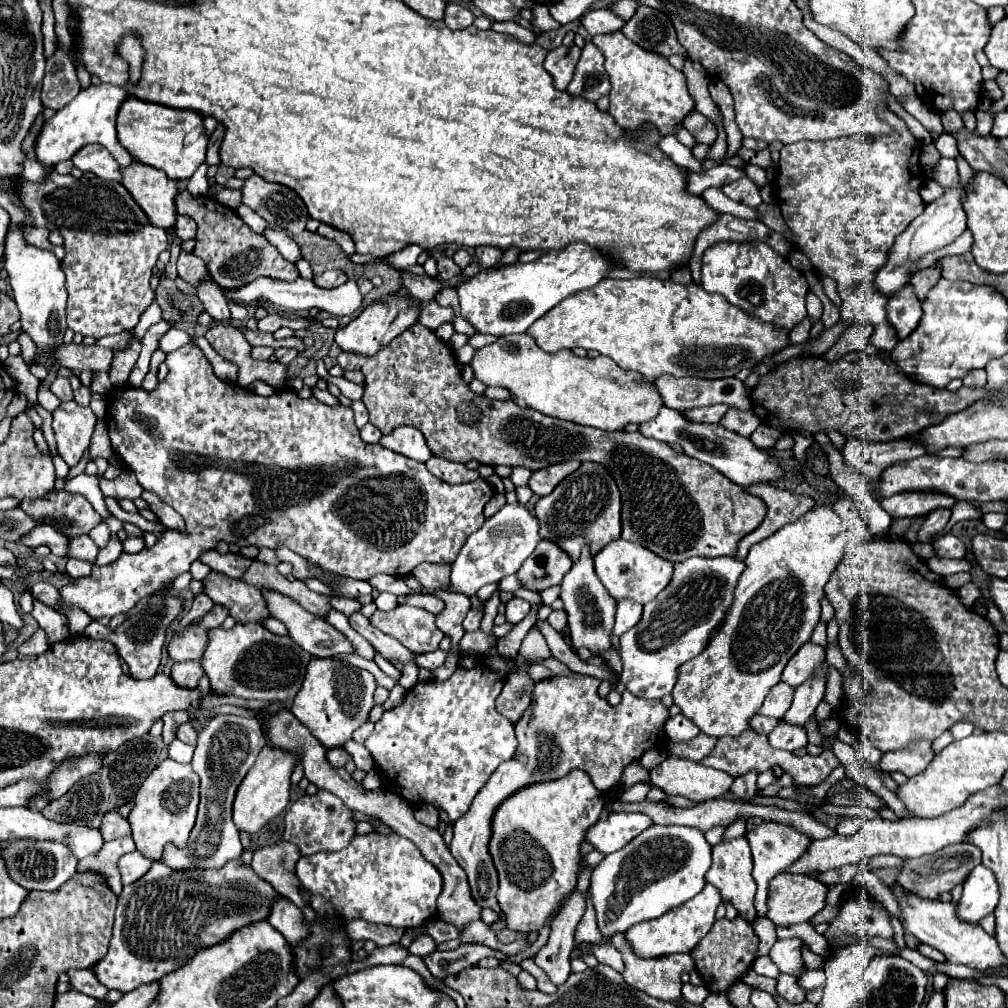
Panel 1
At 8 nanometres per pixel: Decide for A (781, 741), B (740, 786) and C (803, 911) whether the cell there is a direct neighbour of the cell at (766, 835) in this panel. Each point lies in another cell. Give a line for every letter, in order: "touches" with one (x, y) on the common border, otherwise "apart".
A: apart
B: apart
C: touches (779, 874)

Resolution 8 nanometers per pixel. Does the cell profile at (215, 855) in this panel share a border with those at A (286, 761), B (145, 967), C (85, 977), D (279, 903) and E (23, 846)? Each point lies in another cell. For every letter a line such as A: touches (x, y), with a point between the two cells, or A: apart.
A: touches (239, 786)
B: touches (197, 869)
C: apart
D: apart
E: apart

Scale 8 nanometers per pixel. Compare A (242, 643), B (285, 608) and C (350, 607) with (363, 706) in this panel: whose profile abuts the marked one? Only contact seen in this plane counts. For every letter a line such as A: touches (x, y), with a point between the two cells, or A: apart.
A: touches (301, 682)
B: touches (323, 658)
C: apart

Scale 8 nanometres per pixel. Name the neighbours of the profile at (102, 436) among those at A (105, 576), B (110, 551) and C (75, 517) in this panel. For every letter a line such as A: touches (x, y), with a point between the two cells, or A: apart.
A: touches (109, 435)
B: apart
C: apart

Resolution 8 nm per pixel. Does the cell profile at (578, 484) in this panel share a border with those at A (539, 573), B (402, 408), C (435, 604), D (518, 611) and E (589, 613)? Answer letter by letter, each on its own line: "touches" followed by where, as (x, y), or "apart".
A: touches (559, 547)
B: touches (616, 486)
C: apart
D: apart
E: touches (582, 551)

